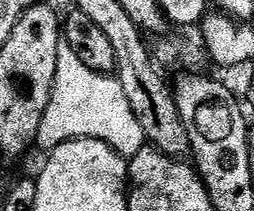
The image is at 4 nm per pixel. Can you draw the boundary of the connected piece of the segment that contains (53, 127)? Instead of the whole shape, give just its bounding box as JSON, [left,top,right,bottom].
[36,41,146,159]

